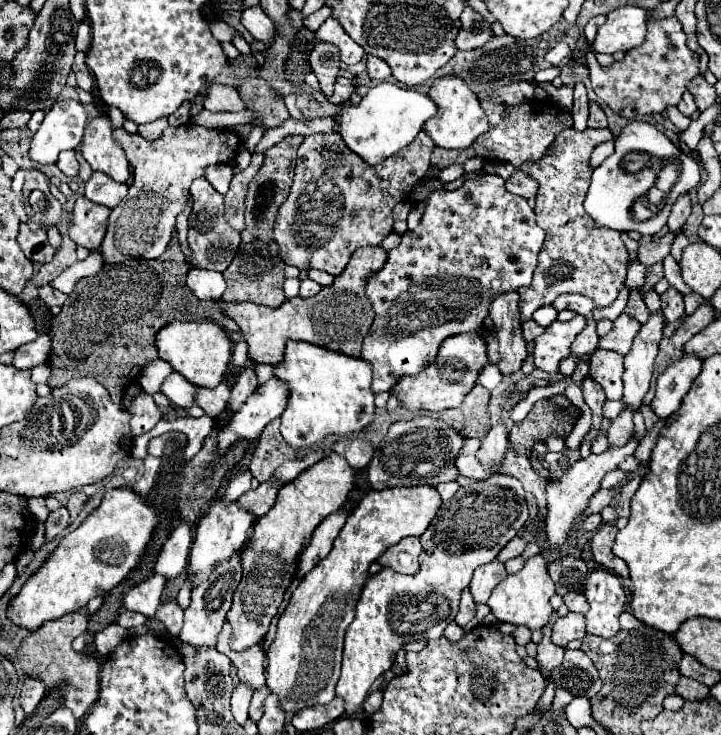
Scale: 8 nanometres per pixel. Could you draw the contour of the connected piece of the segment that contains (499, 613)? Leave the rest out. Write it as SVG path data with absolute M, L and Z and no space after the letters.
M536 555L526 561L526 565L514 573L508 575L502 583L498 583L492 591L492 597L488 599L490 613L500 621L500 623L512 623L512 625L524 625L530 631L542 629L552 613L550 597L554 595L554 581L548 575L546 561L542 555Z

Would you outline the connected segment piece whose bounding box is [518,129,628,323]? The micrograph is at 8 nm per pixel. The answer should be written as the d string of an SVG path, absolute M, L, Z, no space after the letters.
M564 129L554 139L550 153L546 153L538 161L526 161L524 165L520 165L522 173L526 173L534 181L538 181L534 213L536 213L538 227L542 227L546 231L546 239L544 239L544 245L538 253L538 267L534 269L532 283L524 289L518 289L518 293L520 293L520 323L526 323L528 319L532 319L532 313L538 307L550 305L562 293L580 293L580 295L586 295L586 297L594 299L598 307L606 307L618 297L618 293L624 285L626 269L628 269L626 267L628 251L626 251L626 247L620 239L620 233L612 231L612 229L598 227L582 207L588 185L590 185L590 175L592 175L590 163L588 163L590 155L592 155L596 145L600 145L604 141L610 141L610 139L614 139L614 137L608 129L586 129L582 133L578 133L576 129Z

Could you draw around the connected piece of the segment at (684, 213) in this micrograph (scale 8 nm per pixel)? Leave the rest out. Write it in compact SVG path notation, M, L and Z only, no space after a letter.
M682 195L682 197L674 203L672 213L670 213L670 217L668 217L668 229L670 229L670 233L682 229L682 225L686 223L686 219L688 219L688 215L690 215L690 209L692 209L692 203L690 203L690 197L688 197L688 195Z

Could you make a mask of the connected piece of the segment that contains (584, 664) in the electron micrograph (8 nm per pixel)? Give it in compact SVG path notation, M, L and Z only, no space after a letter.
M580 649L564 653L564 661L558 669L552 669L550 681L556 687L556 695L550 707L556 715L562 715L572 699L594 697L602 687L602 681L590 657L586 657Z

